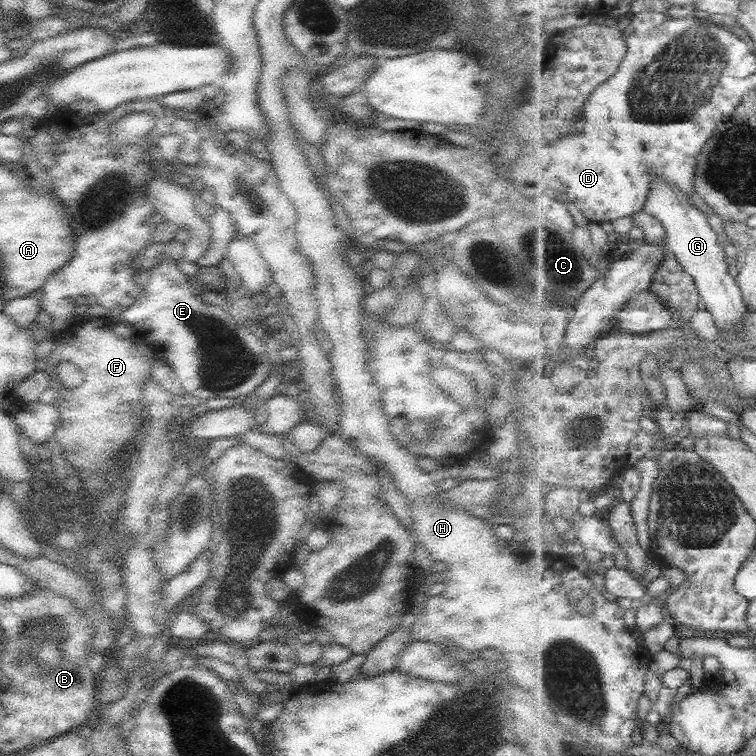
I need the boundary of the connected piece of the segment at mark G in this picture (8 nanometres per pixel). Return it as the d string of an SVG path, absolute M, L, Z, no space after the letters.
M655 177L651 185L652 189L643 211L663 223L667 248L675 255L679 264L694 277L701 300L712 315L717 328L721 332L738 331L742 327L743 315L746 315L749 308L737 277L729 274L729 264L725 261L723 246L719 243L717 232L709 226L707 215L696 208L692 199L673 183Z

